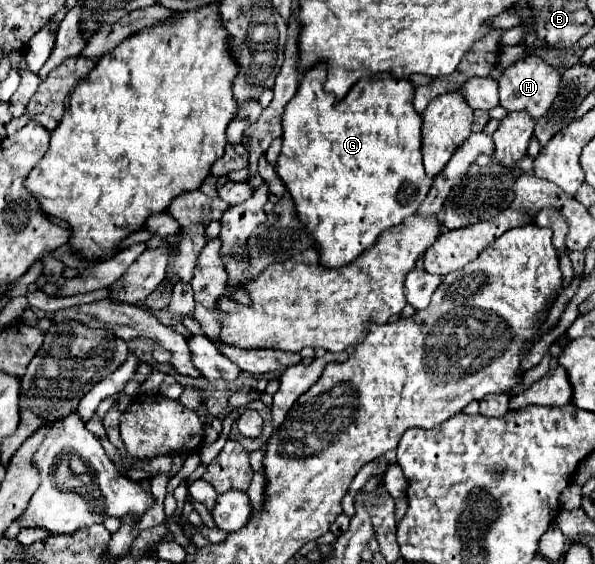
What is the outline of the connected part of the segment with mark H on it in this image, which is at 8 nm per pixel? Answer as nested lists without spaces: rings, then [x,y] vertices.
[[[528,51],[524,59],[518,59],[514,65],[502,69],[502,75],[498,77],[500,105],[506,111],[528,111],[536,119],[550,109],[552,101],[558,95],[558,89],[560,89],[560,73],[552,65],[536,57],[532,51]]]

